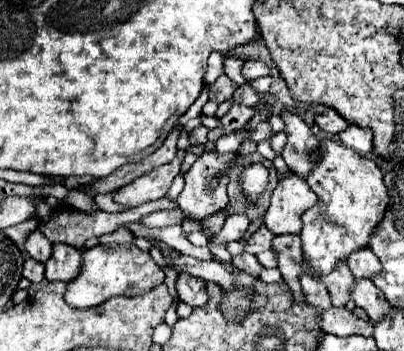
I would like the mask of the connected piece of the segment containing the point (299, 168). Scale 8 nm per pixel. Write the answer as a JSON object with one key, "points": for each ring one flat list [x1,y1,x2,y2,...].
{"points":[[283,113,281,115,285,125,287,125,287,145,283,149,283,159,287,167,299,175,301,179,311,173,311,153,319,149,319,141,313,135,313,131,305,125,305,121,293,113]]}

